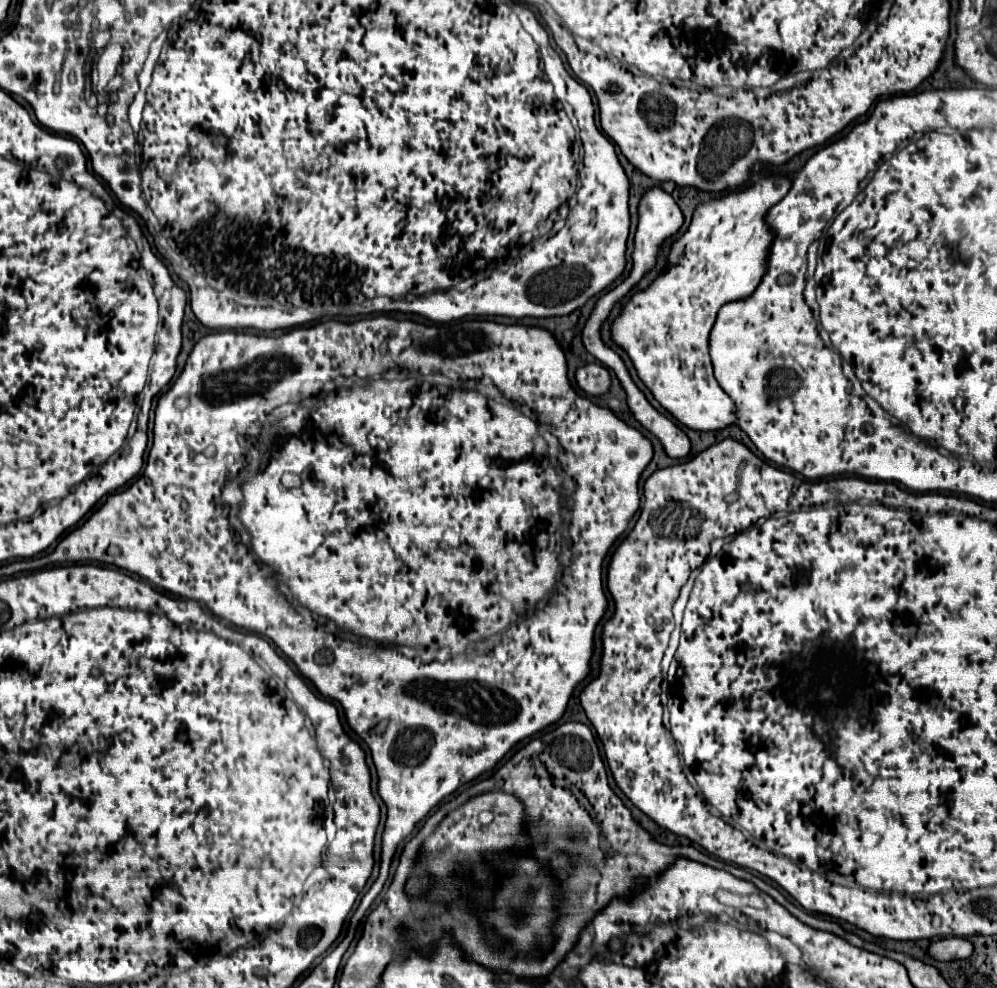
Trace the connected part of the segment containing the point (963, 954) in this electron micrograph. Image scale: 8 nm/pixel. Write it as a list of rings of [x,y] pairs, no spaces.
[[[945,938],[945,940],[937,940],[929,946],[929,954],[941,962],[969,958],[973,954],[973,950],[975,950],[973,942],[969,942],[965,938]]]

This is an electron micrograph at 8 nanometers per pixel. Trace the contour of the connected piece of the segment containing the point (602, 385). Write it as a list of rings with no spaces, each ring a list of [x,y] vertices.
[[[587,364],[579,368],[575,374],[575,380],[579,388],[583,388],[587,394],[593,394],[593,396],[607,394],[611,388],[611,374],[601,364]]]

